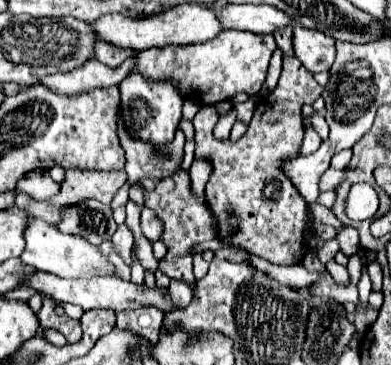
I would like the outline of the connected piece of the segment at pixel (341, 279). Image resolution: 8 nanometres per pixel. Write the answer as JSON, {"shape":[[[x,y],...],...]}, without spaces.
{"shape":[[[334,259],[329,260],[326,267],[337,283],[347,283],[347,281],[349,281],[347,268],[338,264]]]}

